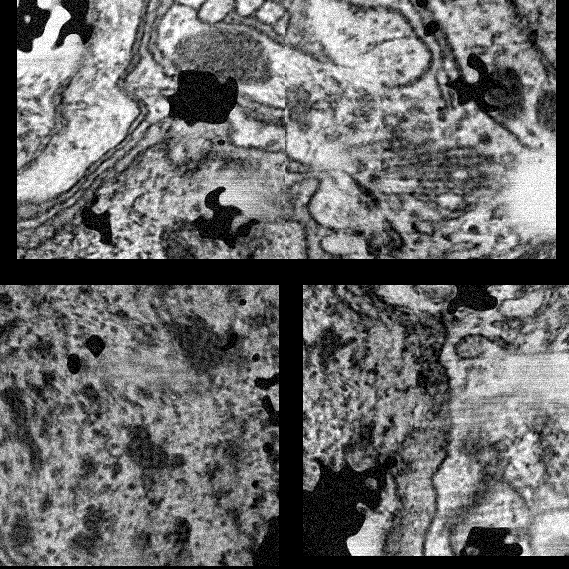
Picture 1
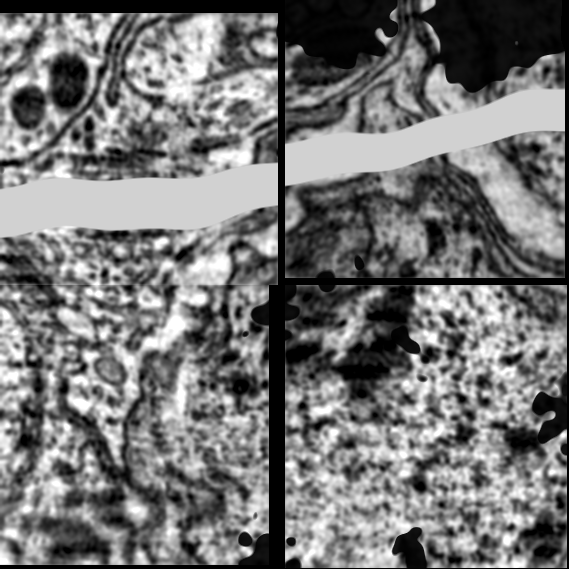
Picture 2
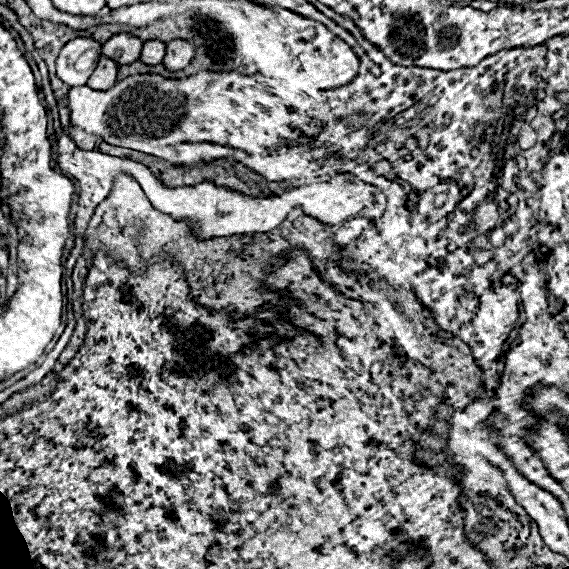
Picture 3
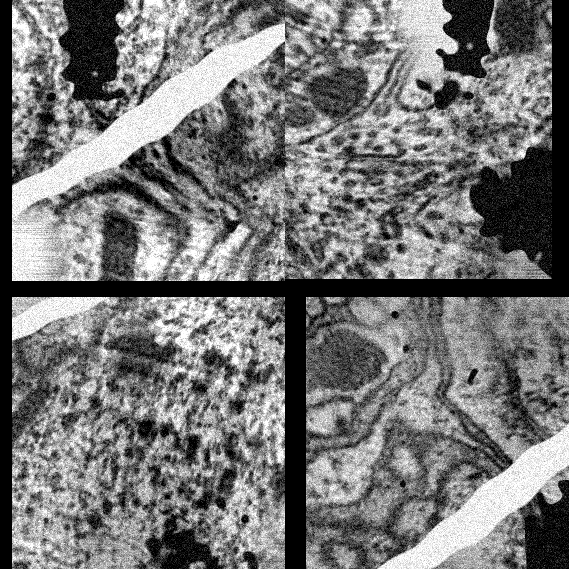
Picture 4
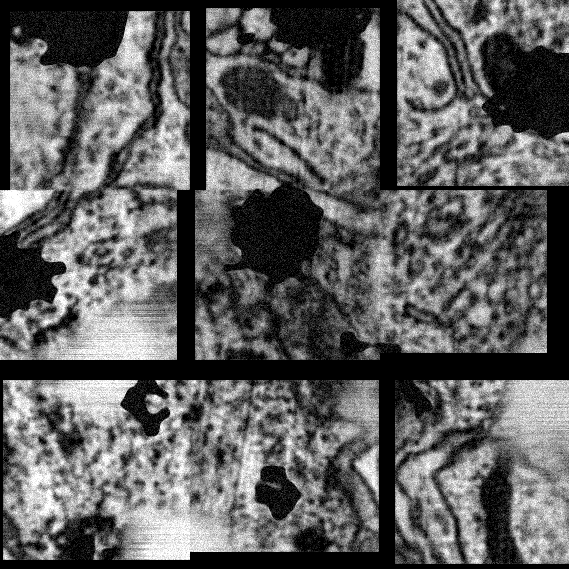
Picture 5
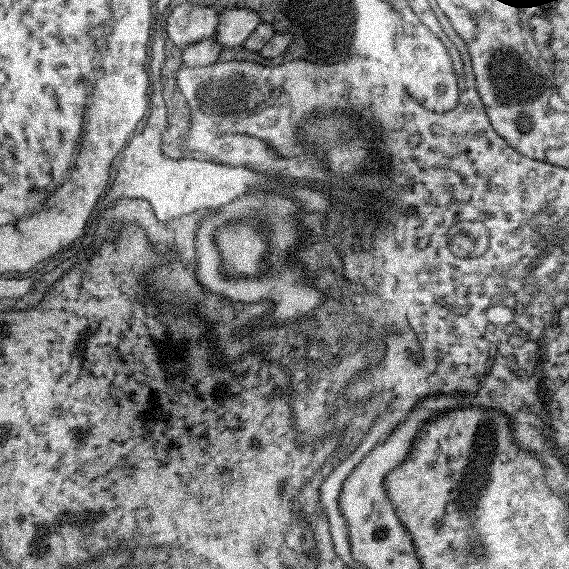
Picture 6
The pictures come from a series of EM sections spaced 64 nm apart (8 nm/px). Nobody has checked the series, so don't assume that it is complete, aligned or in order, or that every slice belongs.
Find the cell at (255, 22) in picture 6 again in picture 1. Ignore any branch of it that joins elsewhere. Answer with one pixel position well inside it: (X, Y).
(248, 2)

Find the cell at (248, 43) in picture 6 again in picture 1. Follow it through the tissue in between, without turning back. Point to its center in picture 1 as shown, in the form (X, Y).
(269, 14)

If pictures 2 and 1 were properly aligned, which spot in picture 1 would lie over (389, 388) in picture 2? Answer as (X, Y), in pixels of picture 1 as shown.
(170, 356)

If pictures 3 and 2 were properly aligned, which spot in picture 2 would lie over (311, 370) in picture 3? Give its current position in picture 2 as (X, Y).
(289, 403)

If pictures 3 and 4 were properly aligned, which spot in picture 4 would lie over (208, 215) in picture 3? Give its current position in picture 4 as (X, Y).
(333, 481)

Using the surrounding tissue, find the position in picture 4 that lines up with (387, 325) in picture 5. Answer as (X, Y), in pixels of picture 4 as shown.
(152, 37)

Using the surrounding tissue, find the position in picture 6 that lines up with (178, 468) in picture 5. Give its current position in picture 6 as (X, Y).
(183, 470)

